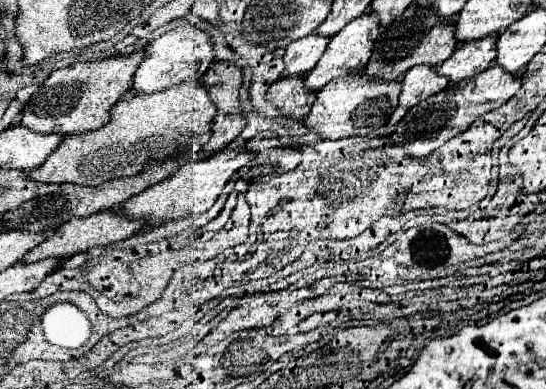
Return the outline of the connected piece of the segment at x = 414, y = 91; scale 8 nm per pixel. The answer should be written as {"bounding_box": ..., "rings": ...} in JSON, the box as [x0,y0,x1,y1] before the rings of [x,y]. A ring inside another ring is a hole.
{"bounding_box":[398,66,448,108],"rings":[[[414,66],[400,80],[400,86],[402,86],[402,90],[400,90],[398,106],[412,108],[420,100],[424,100],[436,92],[442,92],[448,86],[448,80],[444,80],[442,76],[436,76],[432,66]]]}

